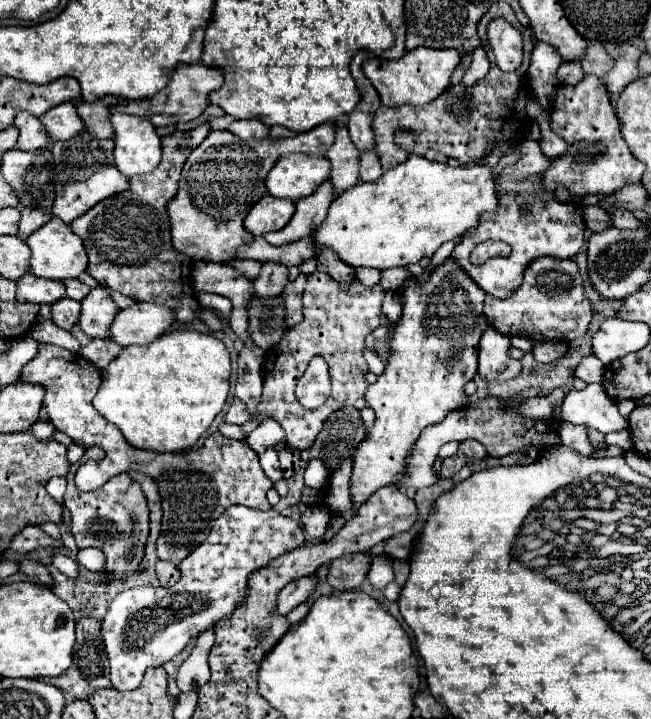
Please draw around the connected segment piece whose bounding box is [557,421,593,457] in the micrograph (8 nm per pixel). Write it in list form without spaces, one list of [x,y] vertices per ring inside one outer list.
[[[561,421],[561,423],[559,423],[557,433],[559,433],[559,439],[561,439],[561,443],[563,443],[563,445],[567,445],[567,447],[571,447],[571,449],[575,449],[575,451],[579,451],[579,453],[581,453],[581,455],[585,455],[585,457],[587,457],[587,455],[591,455],[593,447],[589,445],[587,431],[583,431],[583,427],[573,425],[573,423],[567,423],[567,421]]]

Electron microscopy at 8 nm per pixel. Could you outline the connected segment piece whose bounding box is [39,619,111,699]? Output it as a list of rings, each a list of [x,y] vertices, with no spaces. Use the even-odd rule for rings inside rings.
[[[79,619],[73,657],[75,657],[75,661],[73,661],[71,669],[67,669],[67,673],[61,673],[55,679],[41,677],[39,681],[51,683],[57,689],[75,695],[75,699],[87,699],[99,687],[111,687],[109,673],[107,673],[107,653],[105,653],[105,645],[103,645],[103,637],[101,637],[101,625],[95,619]]]

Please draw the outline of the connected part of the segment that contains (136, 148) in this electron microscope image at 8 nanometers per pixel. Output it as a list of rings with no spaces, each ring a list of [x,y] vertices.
[[[125,113],[111,115],[111,125],[115,129],[115,167],[125,177],[151,173],[161,161],[161,139],[155,127],[143,117]]]

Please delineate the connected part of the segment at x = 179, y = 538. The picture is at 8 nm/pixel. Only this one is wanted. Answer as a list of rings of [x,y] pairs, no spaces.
[[[39,345],[39,353],[31,363],[27,363],[21,371],[21,381],[35,383],[45,387],[43,407],[47,409],[47,417],[57,431],[69,435],[75,443],[89,447],[99,445],[105,449],[105,459],[95,463],[83,463],[75,475],[75,485],[79,491],[95,491],[103,487],[111,477],[123,471],[143,471],[151,475],[161,493],[163,501],[163,525],[161,535],[157,539],[157,557],[163,561],[179,563],[189,557],[211,531],[213,521],[231,507],[245,505],[251,509],[267,511],[269,501],[265,493],[273,487],[273,481],[265,477],[257,453],[247,445],[247,441],[237,441],[221,435],[219,431],[211,433],[205,443],[187,453],[151,453],[131,447],[119,429],[113,423],[107,423],[103,415],[93,407],[93,397],[101,385],[101,371],[85,361],[79,353],[69,353],[67,349],[55,345]]]

